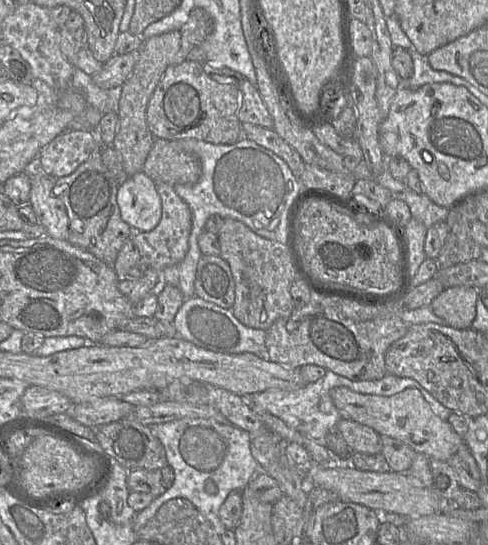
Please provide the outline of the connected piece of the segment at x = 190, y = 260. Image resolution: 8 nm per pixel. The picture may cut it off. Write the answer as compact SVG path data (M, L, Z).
M189 236L189 249L182 261L159 271L159 287L170 284L177 287L185 299L195 296L195 274L202 253L197 236Z

